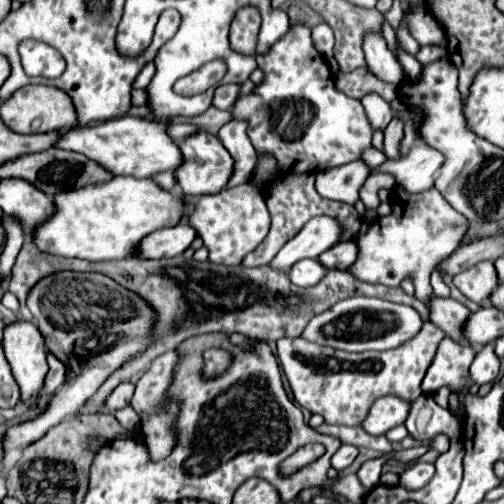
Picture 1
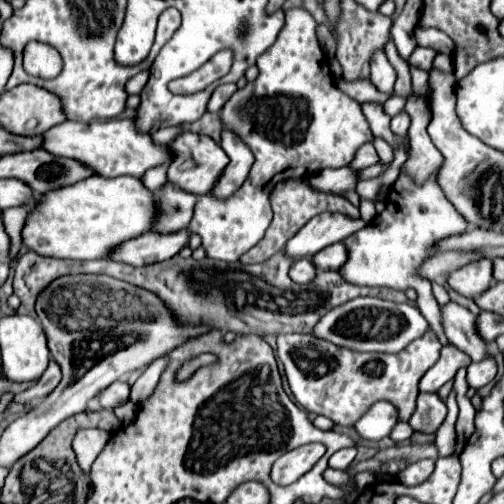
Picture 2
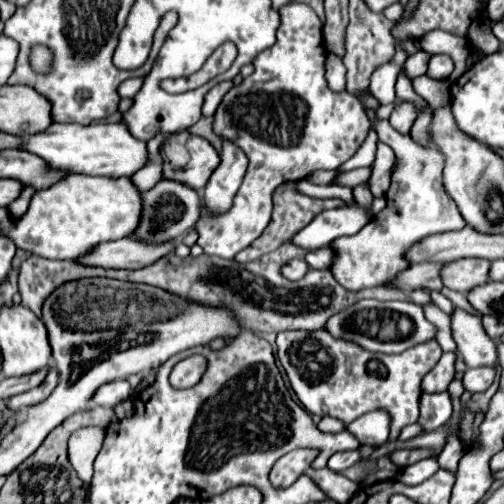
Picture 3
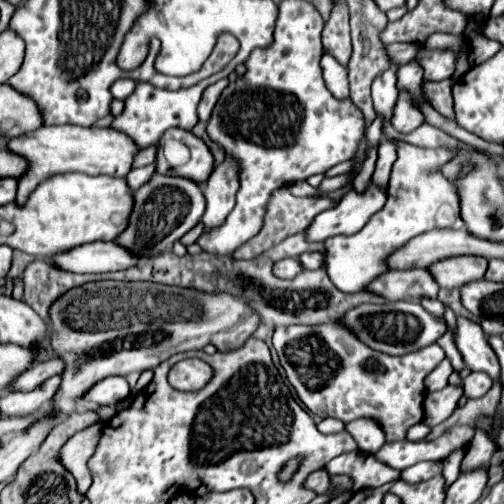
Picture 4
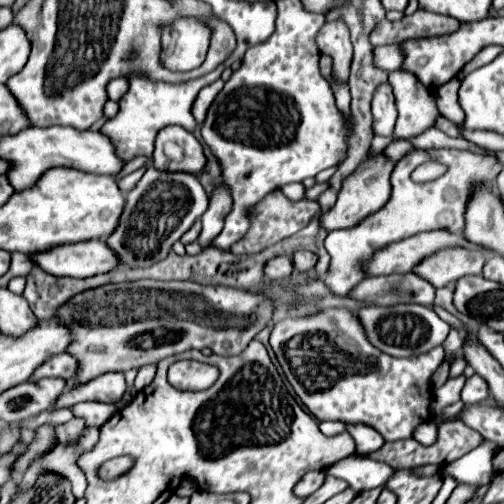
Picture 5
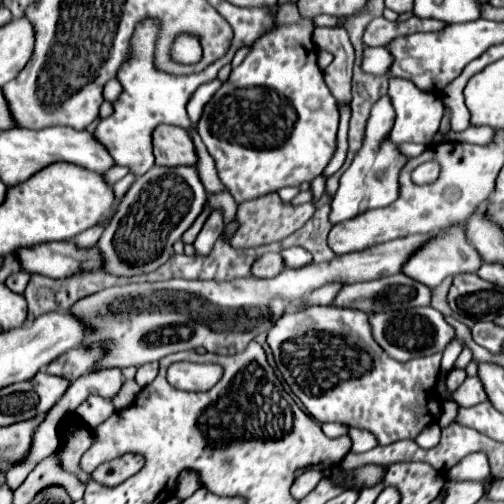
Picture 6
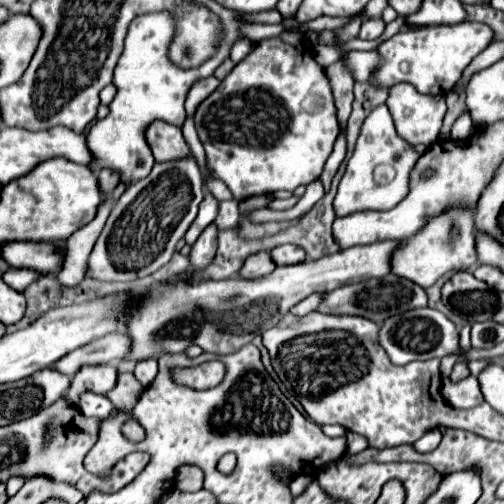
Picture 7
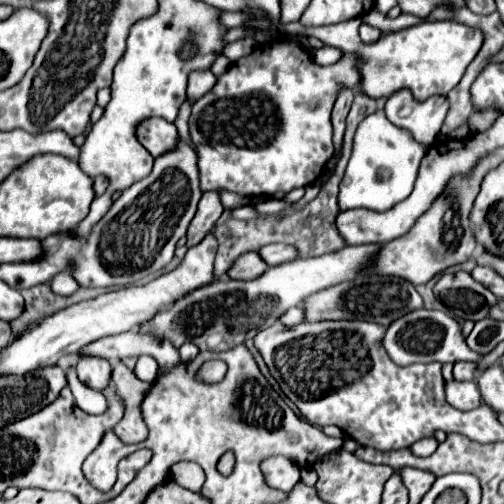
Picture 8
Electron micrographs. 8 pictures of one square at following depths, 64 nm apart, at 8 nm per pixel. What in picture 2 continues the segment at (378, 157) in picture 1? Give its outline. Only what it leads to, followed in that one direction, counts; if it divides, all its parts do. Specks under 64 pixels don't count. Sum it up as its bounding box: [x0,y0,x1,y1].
[350,140,378,170]

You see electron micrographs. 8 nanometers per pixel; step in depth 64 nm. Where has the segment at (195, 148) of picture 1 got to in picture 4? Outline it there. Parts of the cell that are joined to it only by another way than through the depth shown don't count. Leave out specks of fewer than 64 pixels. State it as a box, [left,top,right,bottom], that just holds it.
[156,128,212,184]

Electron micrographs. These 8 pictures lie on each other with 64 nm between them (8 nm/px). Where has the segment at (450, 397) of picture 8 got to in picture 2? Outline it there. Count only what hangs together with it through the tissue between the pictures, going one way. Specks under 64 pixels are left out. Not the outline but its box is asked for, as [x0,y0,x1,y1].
[468,358,496,390]

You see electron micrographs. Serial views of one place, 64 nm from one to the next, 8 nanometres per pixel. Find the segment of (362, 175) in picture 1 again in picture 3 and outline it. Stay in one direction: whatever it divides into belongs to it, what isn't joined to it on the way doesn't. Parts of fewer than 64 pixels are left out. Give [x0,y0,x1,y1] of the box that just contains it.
[308,170,338,184]

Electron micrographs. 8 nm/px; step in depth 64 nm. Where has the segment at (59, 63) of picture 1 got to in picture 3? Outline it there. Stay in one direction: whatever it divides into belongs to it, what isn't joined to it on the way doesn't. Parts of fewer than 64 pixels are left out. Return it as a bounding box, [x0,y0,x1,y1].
[32,46,50,72]

